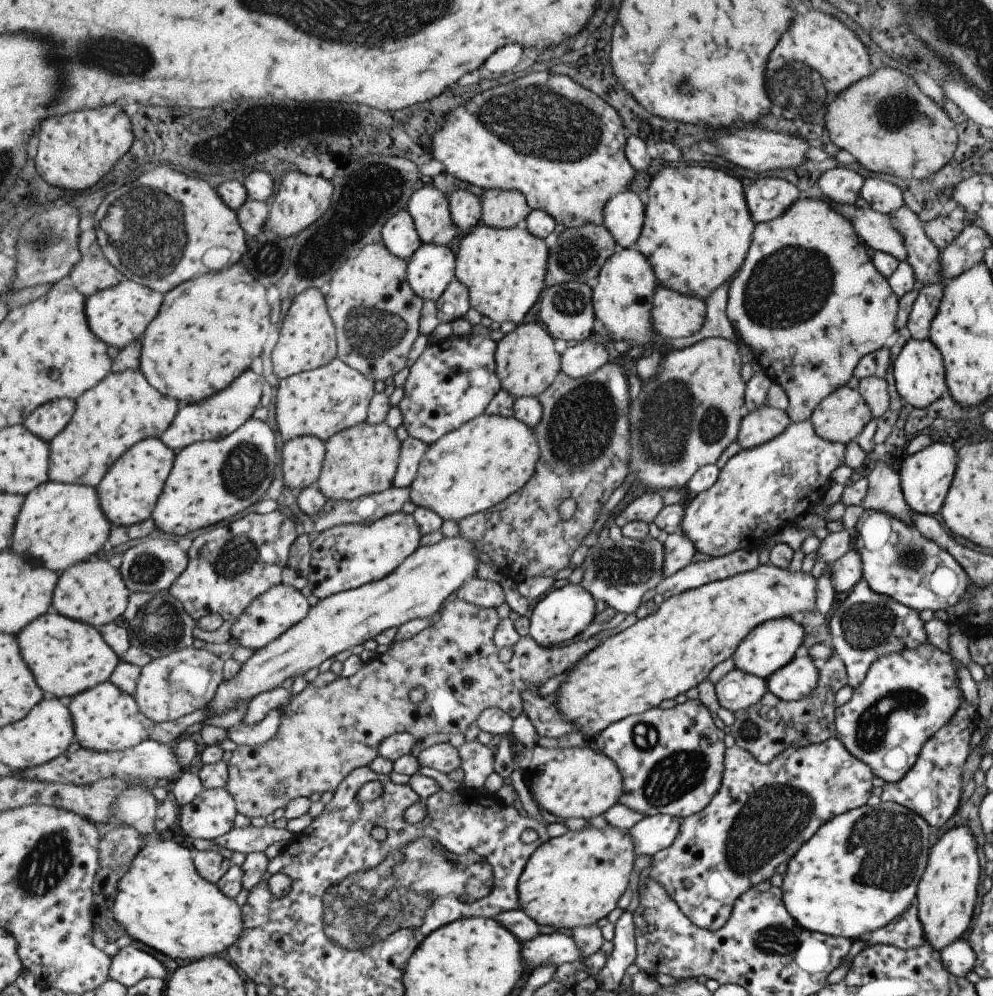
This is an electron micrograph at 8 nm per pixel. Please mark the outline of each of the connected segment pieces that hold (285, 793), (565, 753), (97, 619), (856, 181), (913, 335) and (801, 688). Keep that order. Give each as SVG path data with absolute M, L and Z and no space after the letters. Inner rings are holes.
M454 596L450 598L443 606L443 616L438 620L436 624L430 625L421 632L413 635L410 639L402 641L395 641L387 651L382 655L377 655L373 660L364 663L364 665L351 677L337 677L332 683L329 683L325 687L314 688L309 685L307 690L304 690L301 694L293 698L292 703L287 706L288 710L286 714L282 716L280 729L278 735L272 738L267 744L258 747L250 747L247 745L240 745L237 750L233 752L230 759L230 777L226 788L234 797L236 797L236 803L238 811L249 818L255 818L255 816L269 816L273 814L275 810L279 808L287 808L287 805L296 798L308 797L313 792L318 792L322 795L324 792L330 790L337 790L337 787L346 779L353 771L356 771L359 767L368 767L377 756L380 756L380 744L383 740L387 739L395 733L410 732L417 736L418 740L422 740L427 734L459 734L459 732L465 732L473 722L477 722L480 719L481 713L491 707L501 707L505 709L514 719L516 719L524 711L524 692L530 687L539 687L545 684L547 680L563 674L563 672L570 672L574 666L585 658L592 650L595 650L601 642L599 638L595 639L595 629L589 632L587 635L579 638L575 638L570 643L561 644L557 647L544 647L540 645L530 634L525 637L521 637L516 646L513 648L513 657L508 663L503 663L499 660L499 647L496 645L495 636L497 627L500 625L502 618L499 618L497 614L497 608L489 607L485 608L472 602L466 602L460 600ZM421 686L425 691L425 699L420 703L415 703L409 698L409 692L412 688Z
M537 743L515 753L513 760L520 768L533 800L547 812L559 818L595 818L603 816L619 803L624 794L624 778L613 758L601 752L575 746L545 748Z
M109 560L82 562L69 568L60 575L59 584L53 601L53 610L73 620L85 621L100 629L106 624L115 623L128 610L128 602L132 596L128 584L119 568L115 568Z
M842 165L821 173L817 184L827 200L840 205L854 205L860 197L863 181L863 177Z
M941 284L922 285L917 296L911 305L906 328L911 339L927 339L930 329L931 319L937 312L943 286Z
M809 655L793 657L766 679L767 691L784 701L806 697L817 684L818 663Z

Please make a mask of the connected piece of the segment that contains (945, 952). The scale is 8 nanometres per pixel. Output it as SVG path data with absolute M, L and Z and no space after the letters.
M954 940L939 951L942 967L956 977L963 978L971 971L975 964L976 956L967 941Z

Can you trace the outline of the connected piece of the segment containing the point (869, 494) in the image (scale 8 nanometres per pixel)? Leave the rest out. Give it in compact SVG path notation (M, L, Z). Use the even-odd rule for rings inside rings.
M877 461L866 479L866 495L860 500L859 506L864 511L869 509L889 513L906 525L914 527L910 519L913 512L903 500L898 473Z

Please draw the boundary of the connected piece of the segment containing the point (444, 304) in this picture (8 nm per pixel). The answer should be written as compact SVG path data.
M453 279L449 288L437 300L438 315L442 323L466 319L466 314L472 307L470 290L459 279Z

